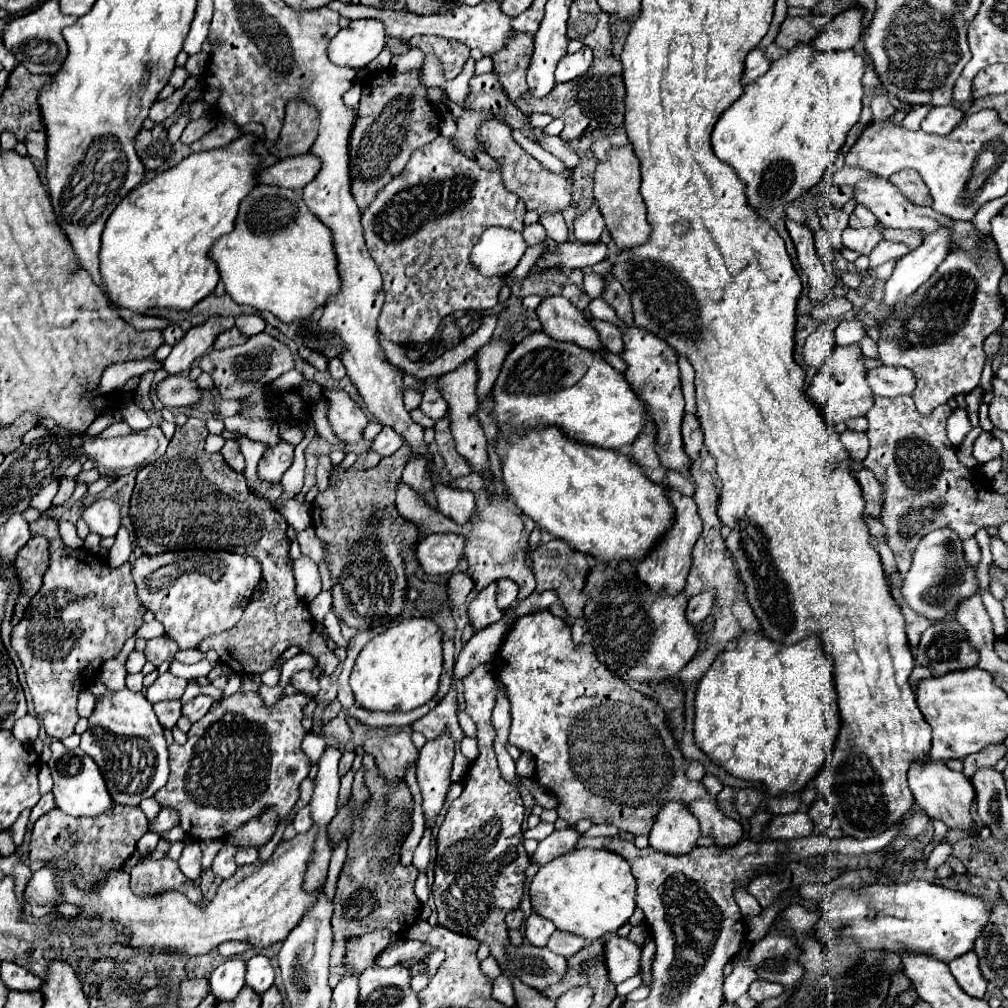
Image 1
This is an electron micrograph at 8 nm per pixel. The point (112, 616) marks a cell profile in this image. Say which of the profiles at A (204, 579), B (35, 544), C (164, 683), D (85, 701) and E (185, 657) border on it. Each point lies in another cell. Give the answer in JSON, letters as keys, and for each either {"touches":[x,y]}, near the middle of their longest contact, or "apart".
{"A":{"touches":[135,589]},"B":{"touches":[42,576]},"C":"apart","D":{"touches":[77,701]},"E":"apart"}

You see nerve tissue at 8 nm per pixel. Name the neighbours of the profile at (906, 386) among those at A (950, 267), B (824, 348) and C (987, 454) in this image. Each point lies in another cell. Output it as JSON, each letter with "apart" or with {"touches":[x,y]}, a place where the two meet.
{"A":{"touches":[907,368]},"B":"apart","C":"apart"}

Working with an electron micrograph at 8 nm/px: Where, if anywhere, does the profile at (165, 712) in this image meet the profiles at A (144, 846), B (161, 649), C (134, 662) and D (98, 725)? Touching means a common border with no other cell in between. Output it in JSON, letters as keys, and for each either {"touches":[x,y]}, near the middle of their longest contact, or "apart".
{"A":"apart","B":"apart","C":"apart","D":{"touches":[157,719]}}

